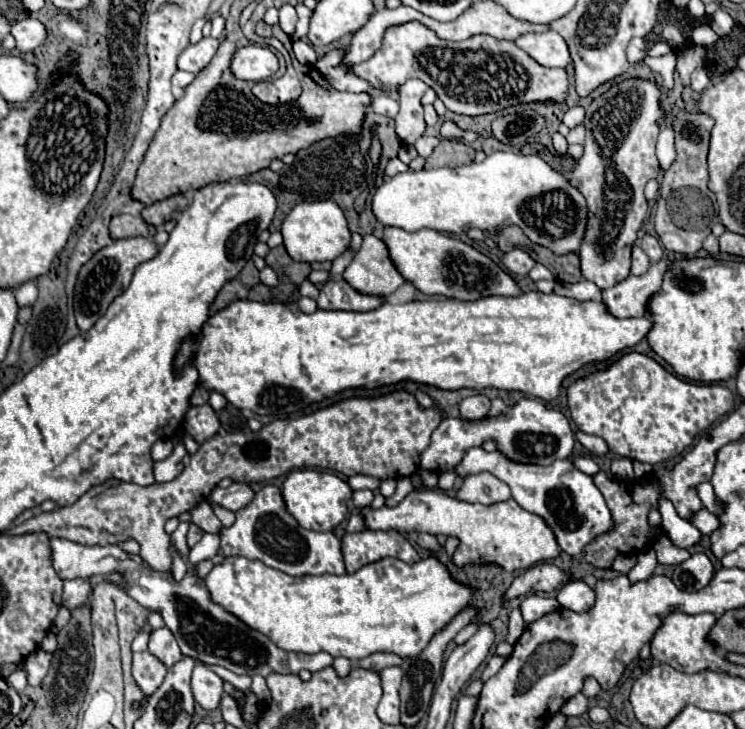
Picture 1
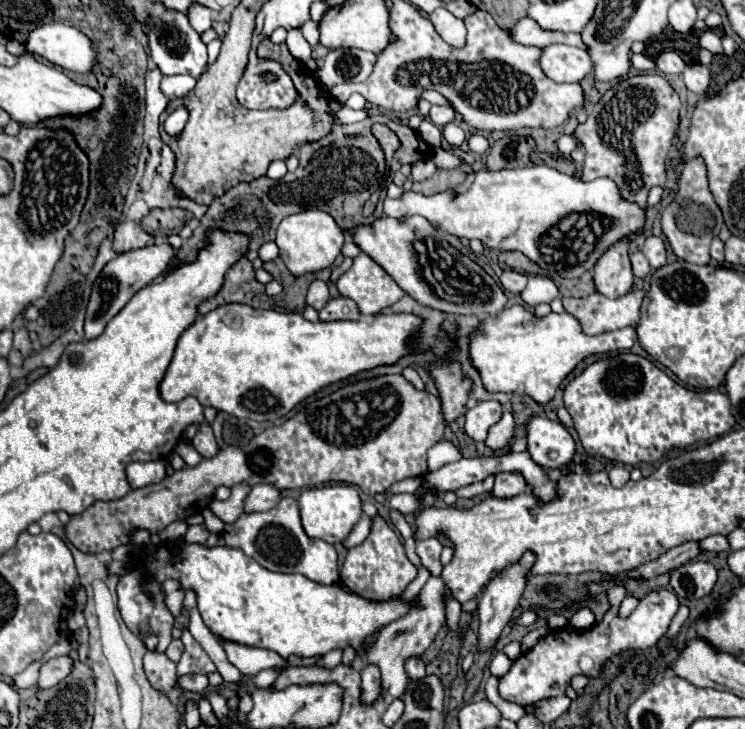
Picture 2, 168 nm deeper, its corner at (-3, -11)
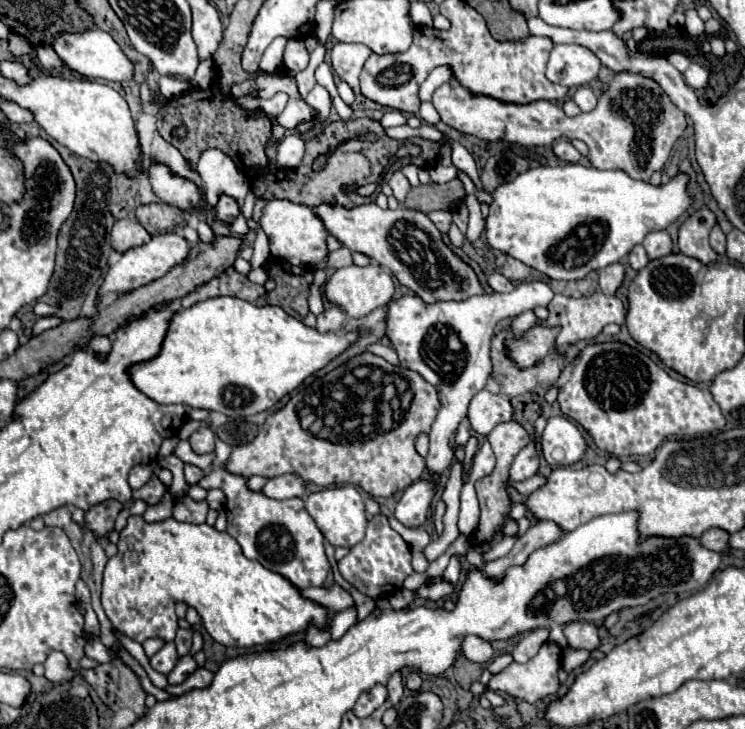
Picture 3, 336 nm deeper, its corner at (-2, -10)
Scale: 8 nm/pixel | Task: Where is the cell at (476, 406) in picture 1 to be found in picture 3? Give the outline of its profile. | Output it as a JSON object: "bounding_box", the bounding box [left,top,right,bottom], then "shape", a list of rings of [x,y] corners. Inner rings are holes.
{"bounding_box":[468,391,512,437],"shape":[[[480,391],[474,395],[468,407],[468,421],[474,433],[488,437],[488,433],[502,421],[512,419],[510,399],[504,395],[494,395],[488,391]]]}

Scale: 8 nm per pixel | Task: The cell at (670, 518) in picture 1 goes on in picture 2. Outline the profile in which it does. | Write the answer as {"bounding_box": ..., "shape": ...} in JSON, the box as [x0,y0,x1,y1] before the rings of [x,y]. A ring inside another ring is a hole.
{"bounding_box":[701,536,729,552],"shape":[[[709,536],[705,540],[701,540],[701,548],[705,550],[713,550],[713,552],[729,552],[729,540],[727,536]]]}

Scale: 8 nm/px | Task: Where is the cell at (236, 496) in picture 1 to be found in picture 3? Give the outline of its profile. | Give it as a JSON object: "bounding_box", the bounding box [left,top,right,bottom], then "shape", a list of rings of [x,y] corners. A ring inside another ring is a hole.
{"bounding_box":[262,475,304,499],"shape":[[[280,475],[266,481],[262,493],[270,499],[288,499],[288,497],[304,497],[304,481],[298,475]]]}

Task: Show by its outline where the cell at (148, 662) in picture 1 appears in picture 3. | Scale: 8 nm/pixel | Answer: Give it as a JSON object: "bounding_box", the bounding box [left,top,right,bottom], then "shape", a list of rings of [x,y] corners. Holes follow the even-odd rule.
{"bounding_box":[150,643,178,675],"shape":[[[166,643],[154,657],[150,657],[150,663],[158,673],[168,675],[172,671],[172,667],[178,663],[178,655],[176,655],[174,643]]]}

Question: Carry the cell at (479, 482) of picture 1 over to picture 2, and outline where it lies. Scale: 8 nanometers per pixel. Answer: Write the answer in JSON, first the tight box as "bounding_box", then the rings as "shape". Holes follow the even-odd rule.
{"bounding_box":[493,472,529,498],"shape":[[[499,472],[495,478],[495,486],[493,486],[493,496],[497,498],[509,498],[509,496],[517,496],[521,492],[525,492],[525,488],[529,488],[529,484],[525,482],[523,474],[519,472]]]}

